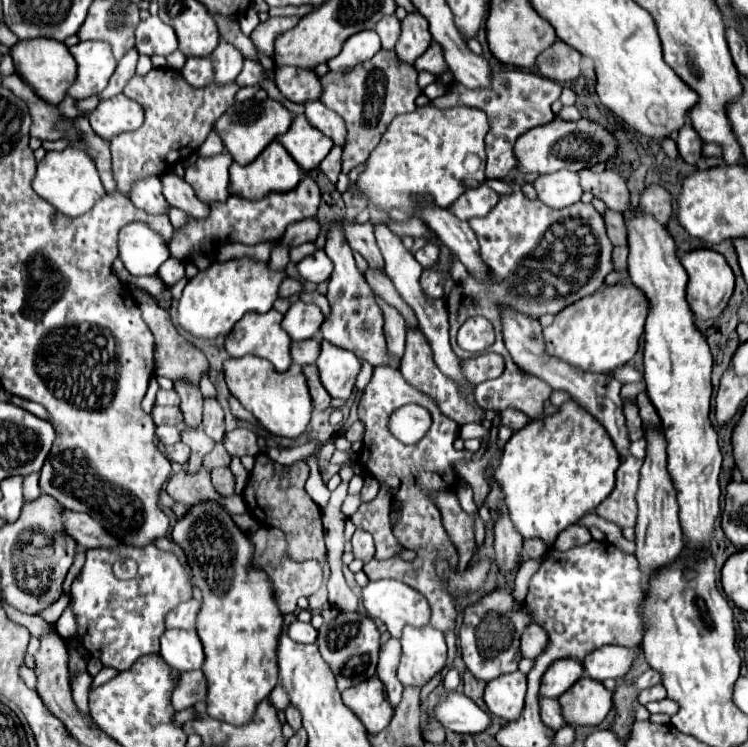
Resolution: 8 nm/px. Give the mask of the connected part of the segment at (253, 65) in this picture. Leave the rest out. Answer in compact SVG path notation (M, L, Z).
M245 59L245 65L243 65L241 73L237 75L237 83L239 83L241 87L245 87L245 85L257 85L257 83L263 81L265 77L273 81L273 69L267 71L267 69L263 69L263 65L261 65L259 61Z

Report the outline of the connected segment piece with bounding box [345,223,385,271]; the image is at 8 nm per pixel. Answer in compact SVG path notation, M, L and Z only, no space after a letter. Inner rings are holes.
M345 223L345 235L353 251L361 253L365 261L369 263L369 269L381 269L385 267L385 261L379 253L379 247L375 243L373 225L349 225Z

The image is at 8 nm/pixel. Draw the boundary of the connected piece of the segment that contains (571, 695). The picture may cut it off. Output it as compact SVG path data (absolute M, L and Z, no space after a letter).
M581 677L559 697L561 715L571 727L597 727L611 709L611 697L613 693L603 683Z

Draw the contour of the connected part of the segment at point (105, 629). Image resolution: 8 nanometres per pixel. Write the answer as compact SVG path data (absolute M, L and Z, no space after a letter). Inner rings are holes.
M155 545L89 549L87 561L71 585L71 605L83 647L101 659L105 667L115 667L117 671L129 669L143 655L159 653L159 637L165 631L163 619L175 605L191 599L193 587L189 581L191 577L179 559ZM123 555L137 561L137 575L133 579L117 579L113 573L113 563Z

